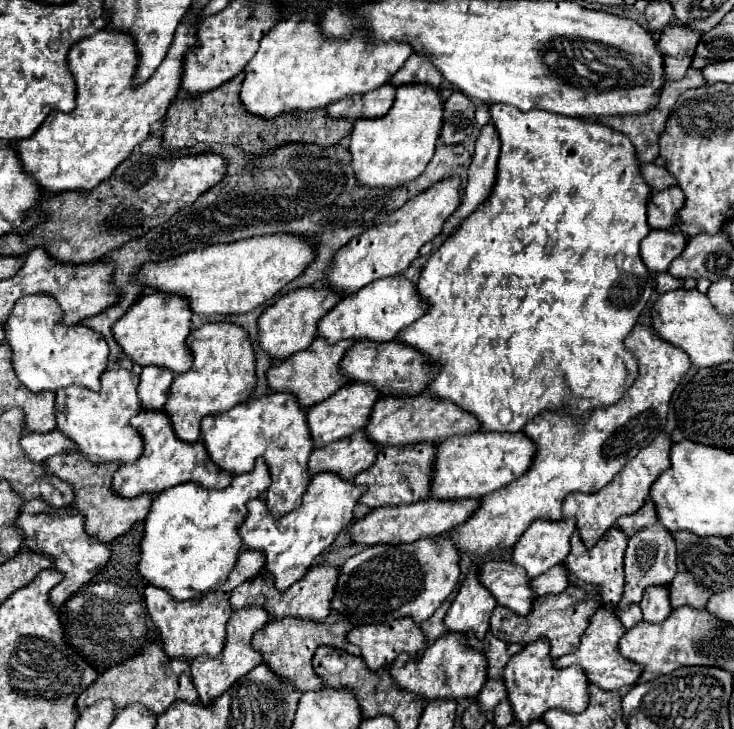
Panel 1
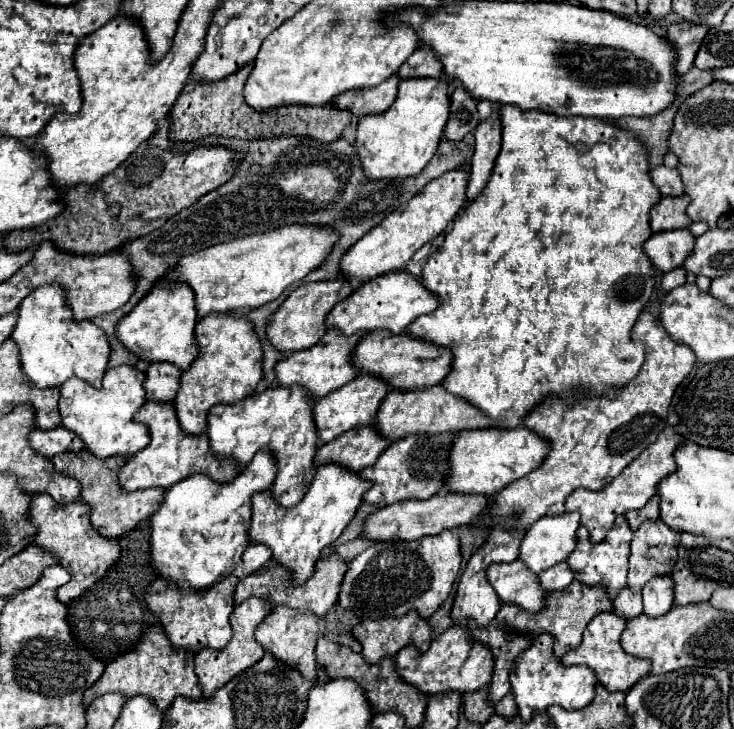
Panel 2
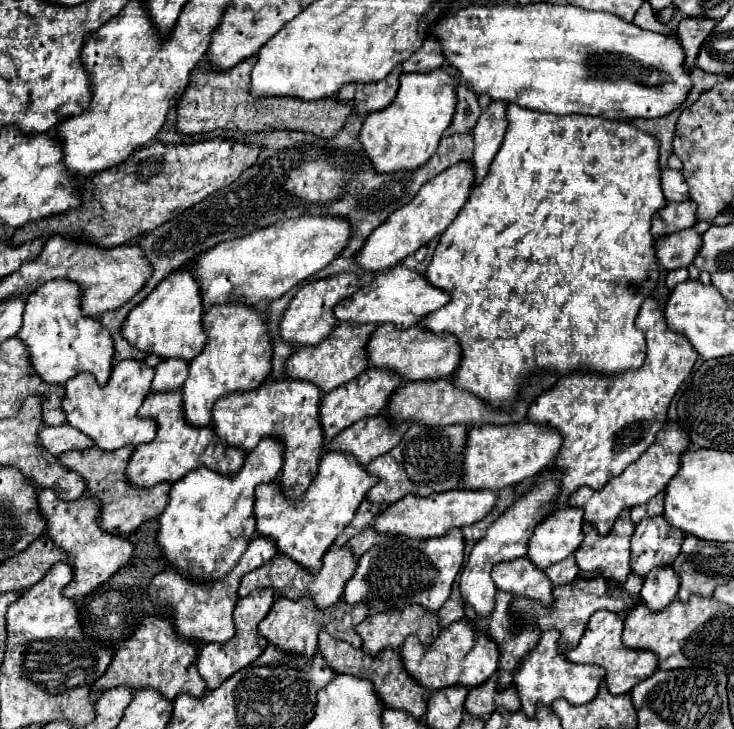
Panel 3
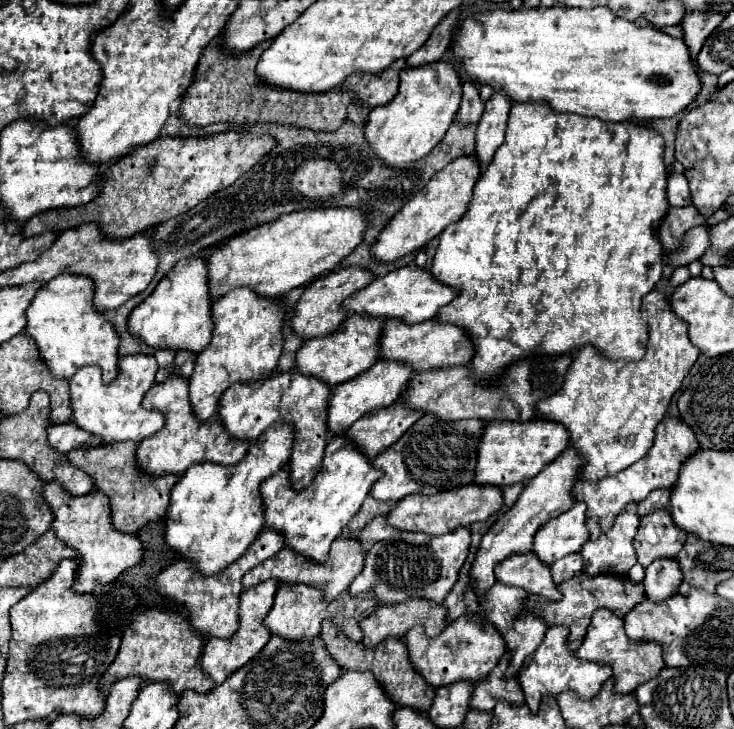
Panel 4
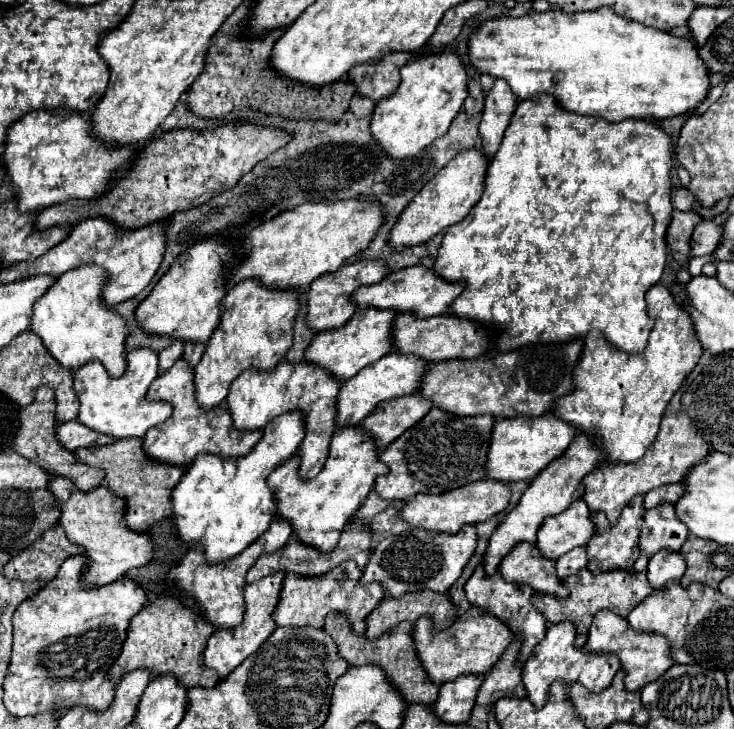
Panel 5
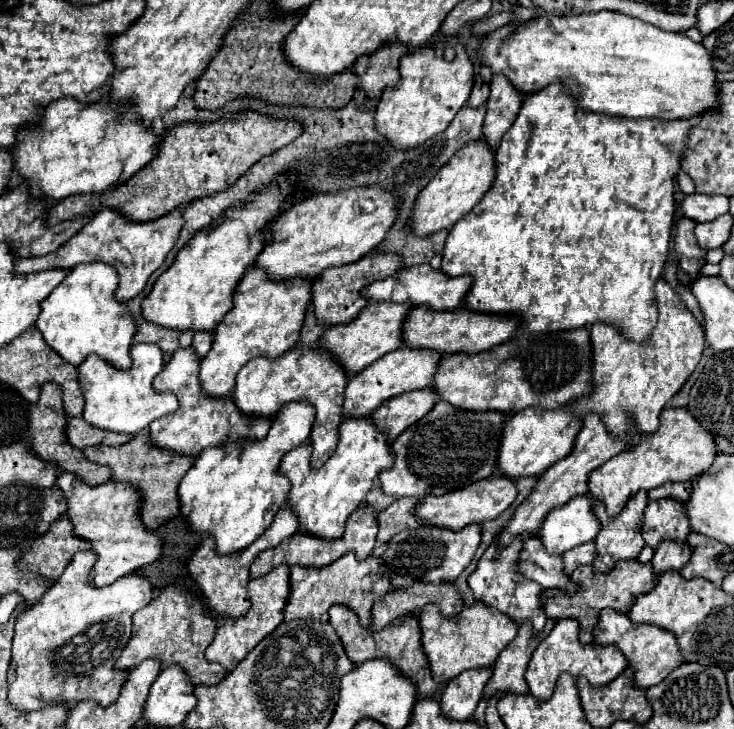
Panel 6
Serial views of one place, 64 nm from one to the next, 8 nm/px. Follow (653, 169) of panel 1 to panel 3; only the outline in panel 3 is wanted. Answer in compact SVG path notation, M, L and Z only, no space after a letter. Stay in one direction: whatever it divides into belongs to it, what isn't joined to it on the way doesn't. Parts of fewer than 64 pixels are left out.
M670 168L662 170L660 182L662 182L662 192L664 192L666 200L680 202L680 200L686 200L688 198L686 180L684 180L684 176L678 170L670 170Z

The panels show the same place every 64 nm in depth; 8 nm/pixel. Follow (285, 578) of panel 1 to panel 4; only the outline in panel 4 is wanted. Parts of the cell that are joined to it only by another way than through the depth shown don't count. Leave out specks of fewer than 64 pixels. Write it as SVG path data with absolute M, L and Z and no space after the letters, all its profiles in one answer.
M336 436L326 446L322 470L304 492L292 492L288 488L288 472L284 470L260 484L260 494L264 500L264 526L274 528L284 538L284 546L288 546L292 552L316 564L324 564L330 544L358 512L380 476L382 472L374 470L370 460L362 456L362 452L356 450L348 438Z

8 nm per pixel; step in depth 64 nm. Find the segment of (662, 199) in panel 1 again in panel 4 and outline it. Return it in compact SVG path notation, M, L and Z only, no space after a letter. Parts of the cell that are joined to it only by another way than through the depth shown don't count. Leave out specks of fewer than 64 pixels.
M672 206L666 212L666 216L662 218L656 234L658 234L658 240L662 242L664 250L672 250L680 244L680 238L688 228L702 226L704 222L706 220L698 214L696 206L684 206L684 208L674 208Z

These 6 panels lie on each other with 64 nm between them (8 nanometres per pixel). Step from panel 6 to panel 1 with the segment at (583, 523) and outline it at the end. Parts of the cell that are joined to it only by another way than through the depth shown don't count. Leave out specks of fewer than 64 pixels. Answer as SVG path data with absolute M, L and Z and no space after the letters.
M534 520L512 548L512 562L522 566L528 578L536 578L556 564L562 564L570 552L570 536L576 520Z

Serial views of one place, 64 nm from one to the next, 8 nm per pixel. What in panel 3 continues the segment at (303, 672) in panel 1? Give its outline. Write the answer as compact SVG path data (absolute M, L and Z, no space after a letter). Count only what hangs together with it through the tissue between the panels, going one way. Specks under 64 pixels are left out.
M276 600L272 610L268 612L268 616L260 622L258 632L262 638L268 640L268 644L272 644L284 652L304 654L306 660L312 660L316 654L316 640L318 640L320 630L326 630L336 640L344 640L344 642L352 644L354 648L360 648L362 642L360 642L360 636L354 632L354 626L360 624L364 618L366 618L364 604L356 604L356 608L348 608L348 604L338 600L332 608L318 610L316 604L312 604L312 600L296 600L296 602Z

